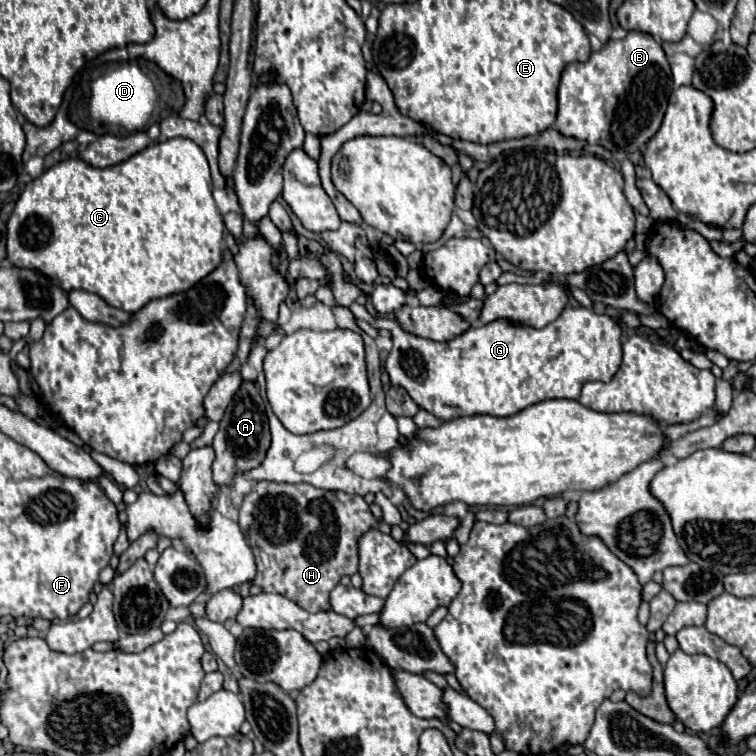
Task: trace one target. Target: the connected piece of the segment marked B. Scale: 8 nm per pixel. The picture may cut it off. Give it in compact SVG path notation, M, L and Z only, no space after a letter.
M632 32L624 40L608 40L608 44L600 52L592 52L586 62L574 62L564 68L558 90L558 116L554 130L566 138L576 138L586 144L602 144L610 152L622 150L626 154L634 154L658 132L670 94L672 74L660 42L648 34Z

